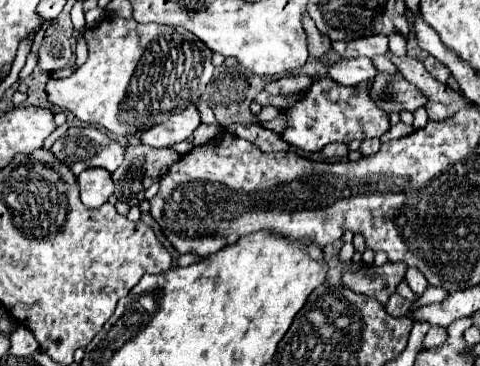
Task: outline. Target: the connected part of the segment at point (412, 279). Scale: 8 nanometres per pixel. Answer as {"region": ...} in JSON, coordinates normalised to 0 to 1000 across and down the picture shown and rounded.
{"region":[[[850,732],[844,762],[863,801],[879,806],[894,773],[883,751],[865,732]]]}

